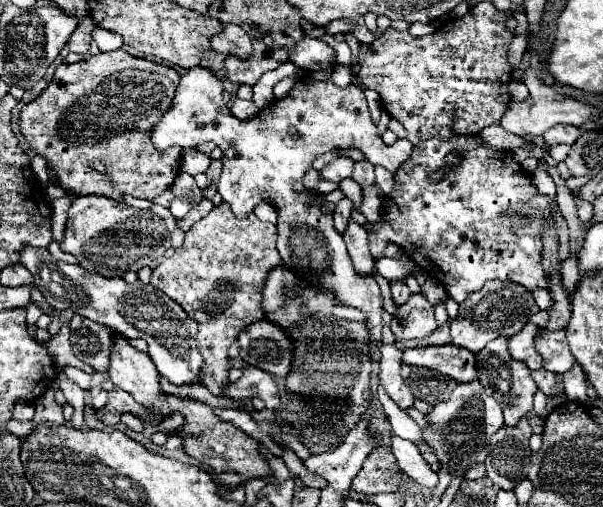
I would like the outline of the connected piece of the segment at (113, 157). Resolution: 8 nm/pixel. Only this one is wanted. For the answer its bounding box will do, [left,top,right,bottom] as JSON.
[20,49,180,199]

